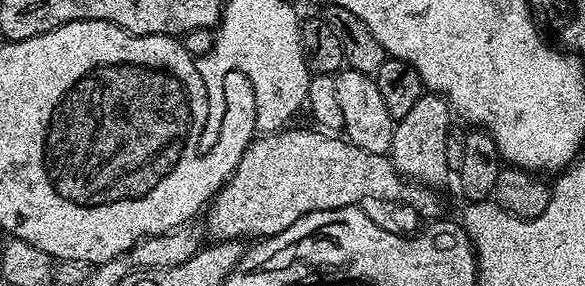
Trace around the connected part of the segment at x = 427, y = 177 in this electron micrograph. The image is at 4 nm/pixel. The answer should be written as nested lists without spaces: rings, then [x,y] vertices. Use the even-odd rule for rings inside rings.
[[[425,92],[418,100],[418,104],[414,104],[414,108],[406,112],[406,116],[398,119],[392,131],[390,157],[405,179],[425,188],[440,188],[440,185],[450,177],[446,164],[446,136],[453,125],[452,107],[444,97],[431,92]]]

